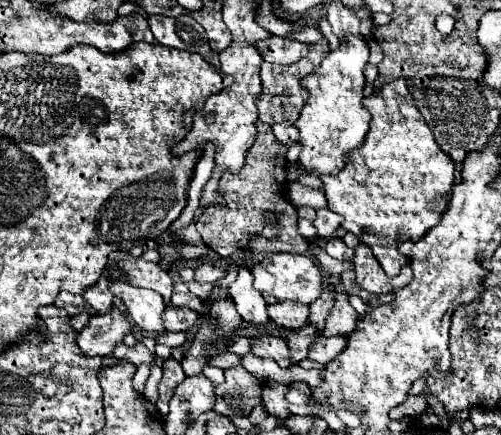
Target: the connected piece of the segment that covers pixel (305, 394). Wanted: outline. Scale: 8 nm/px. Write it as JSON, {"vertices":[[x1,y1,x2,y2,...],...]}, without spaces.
{"vertices":[[292,383,288,387,286,399,288,399,288,403,294,403,294,405,306,405,310,395,312,395,312,391,308,389,308,385,304,385,304,383]]}

